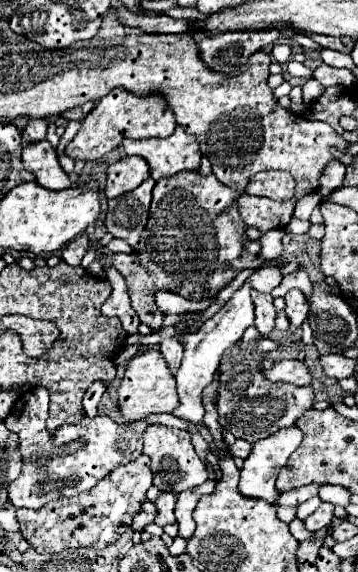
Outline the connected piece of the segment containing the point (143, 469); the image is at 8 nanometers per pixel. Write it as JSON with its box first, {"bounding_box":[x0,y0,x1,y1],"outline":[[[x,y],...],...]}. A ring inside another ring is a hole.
{"bounding_box":[16,455,150,553],"outline":[[[140,455],[136,461],[108,473],[86,493],[76,497],[60,497],[40,509],[18,509],[16,519],[20,523],[20,533],[38,553],[62,553],[70,547],[102,549],[114,543],[132,525],[132,517],[140,511],[140,503],[146,499],[150,485],[150,459]]]}

